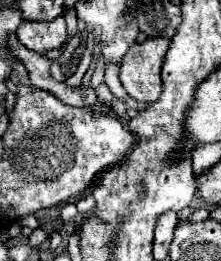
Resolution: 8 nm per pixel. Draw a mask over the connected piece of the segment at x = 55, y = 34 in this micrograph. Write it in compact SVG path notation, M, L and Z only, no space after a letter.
M56 17L54 21L38 21L38 23L22 23L22 27L16 31L18 41L36 53L46 53L52 49L60 49L68 35L66 35L66 23L64 17Z

